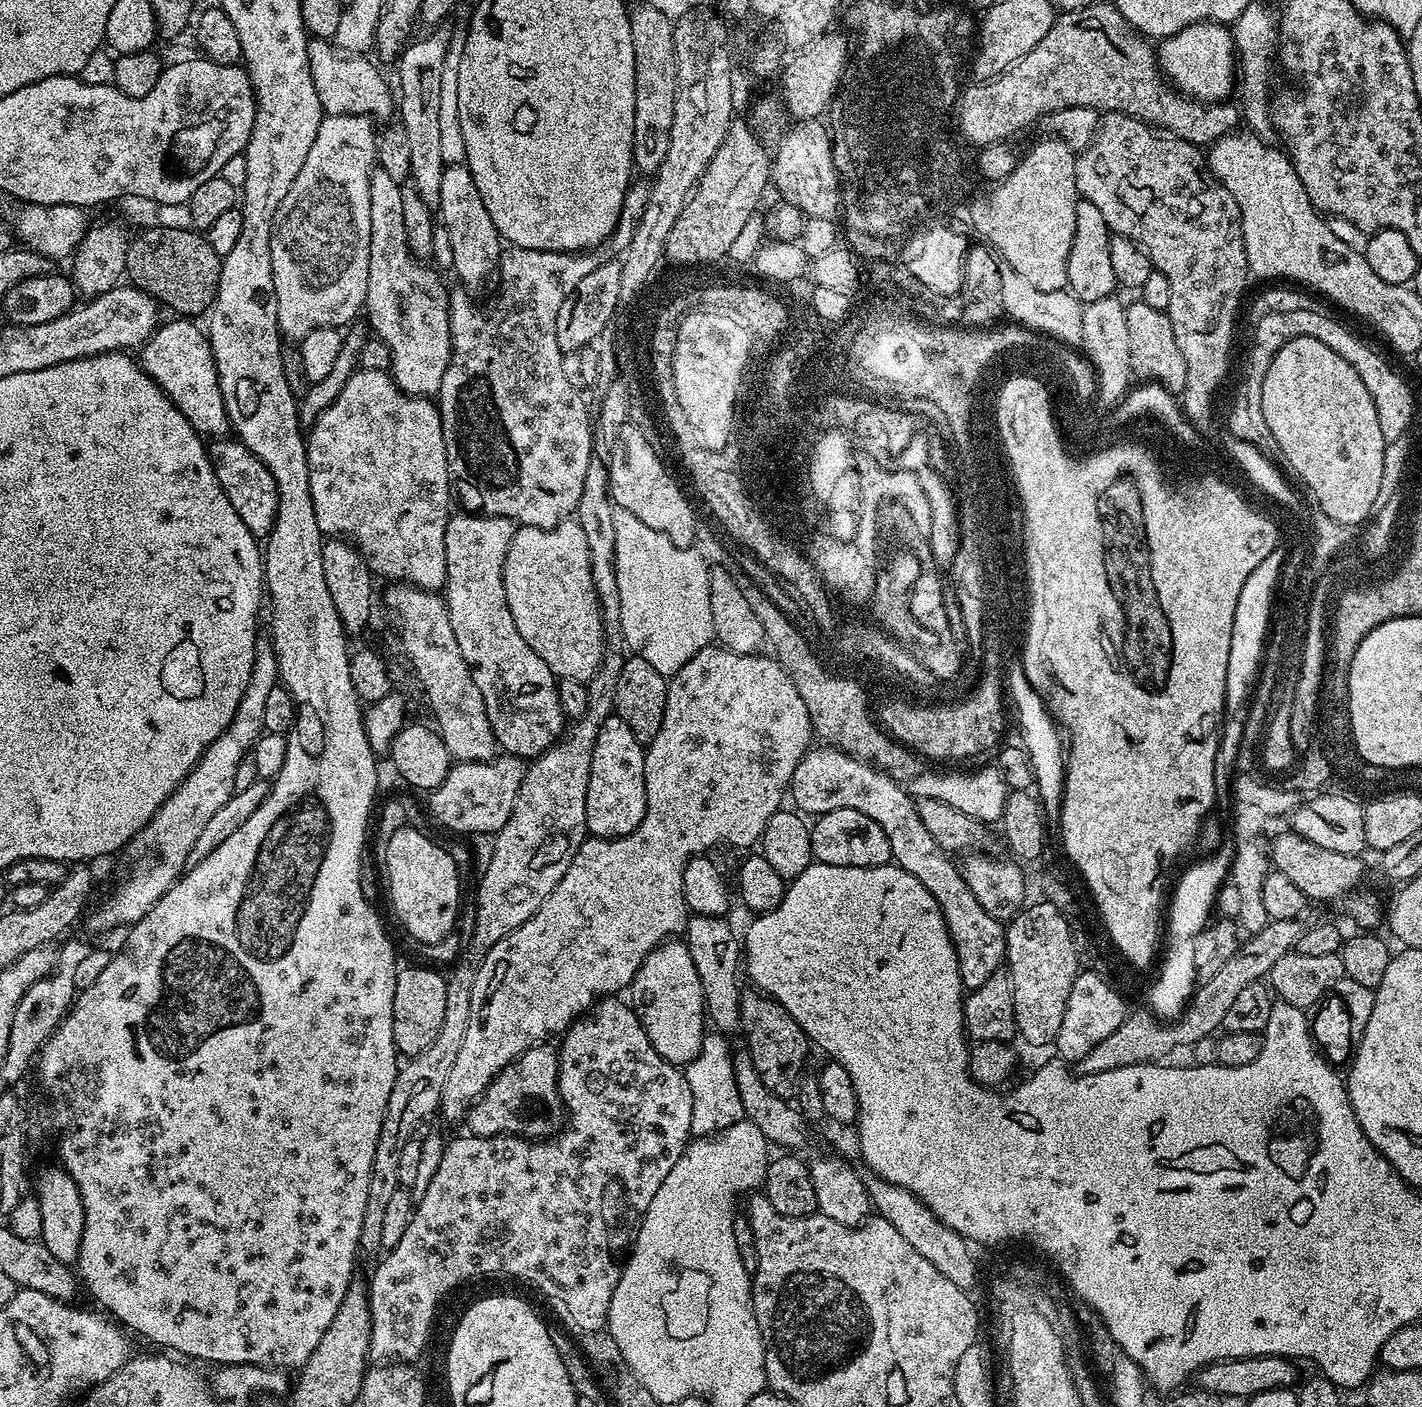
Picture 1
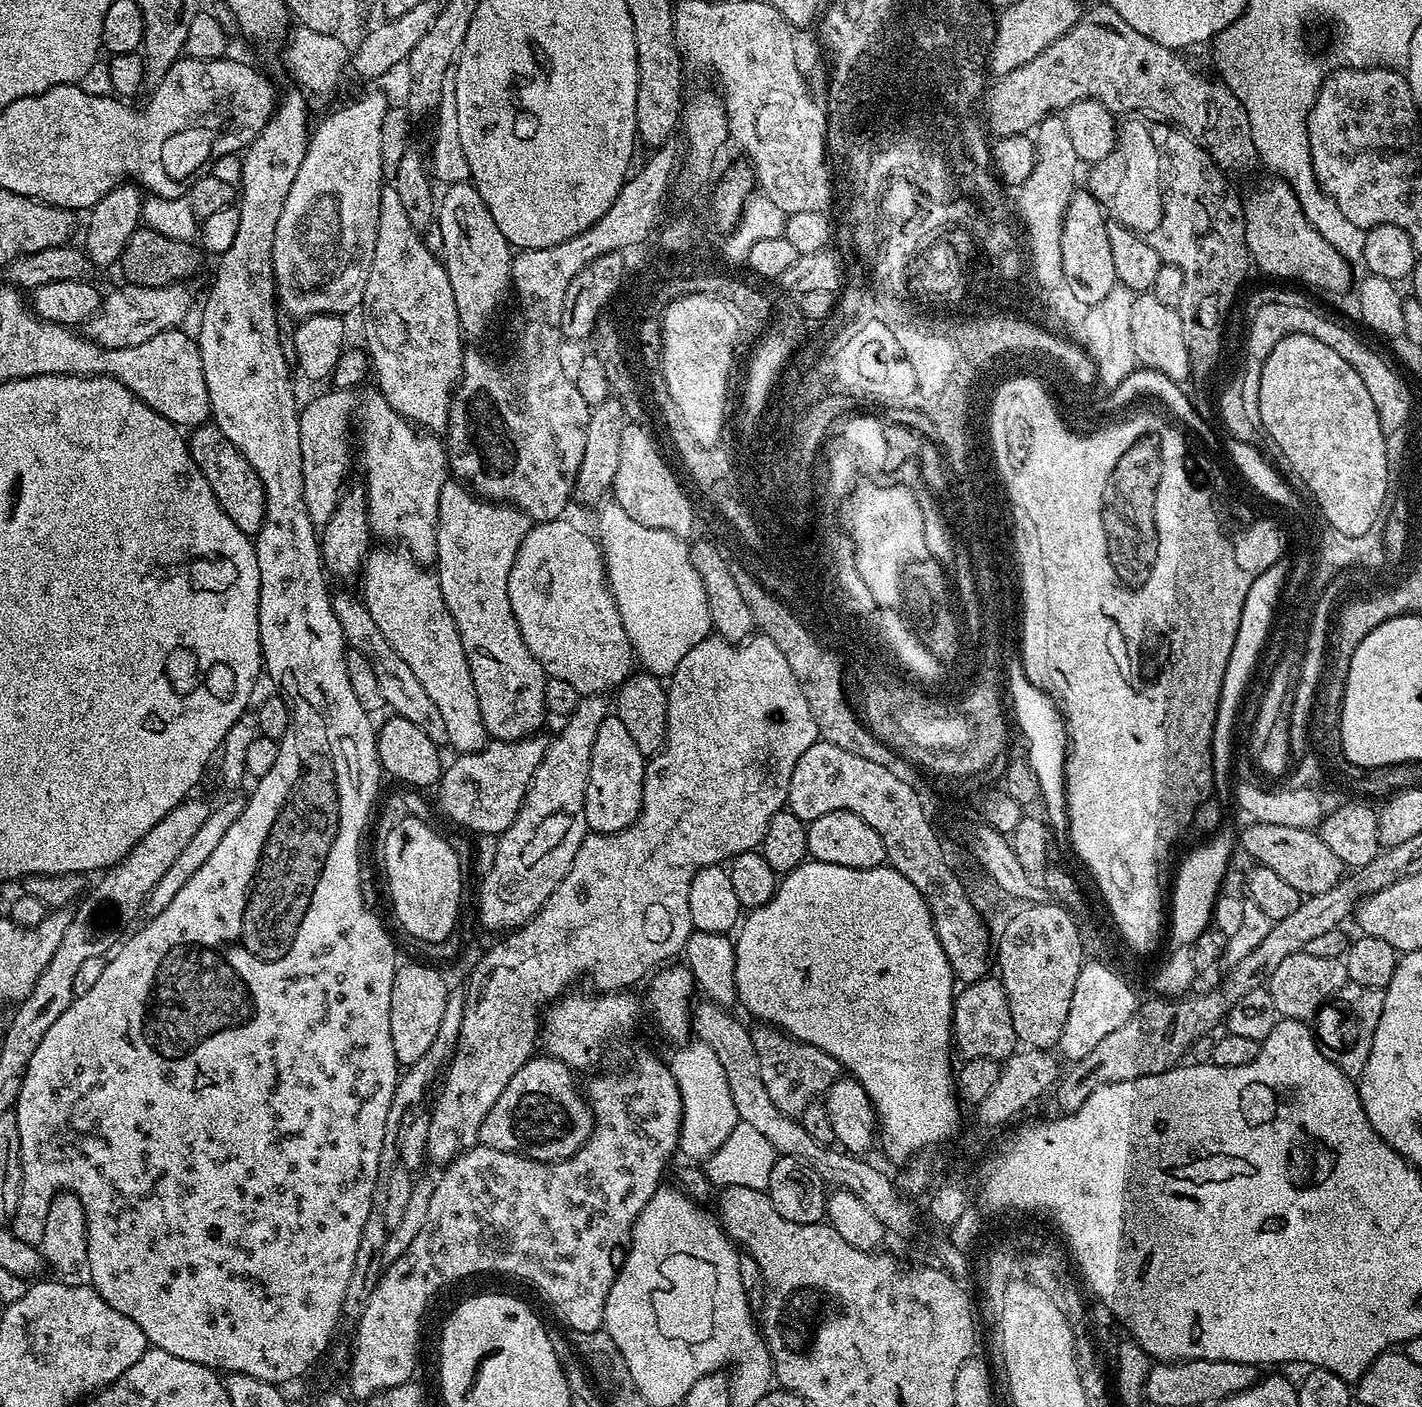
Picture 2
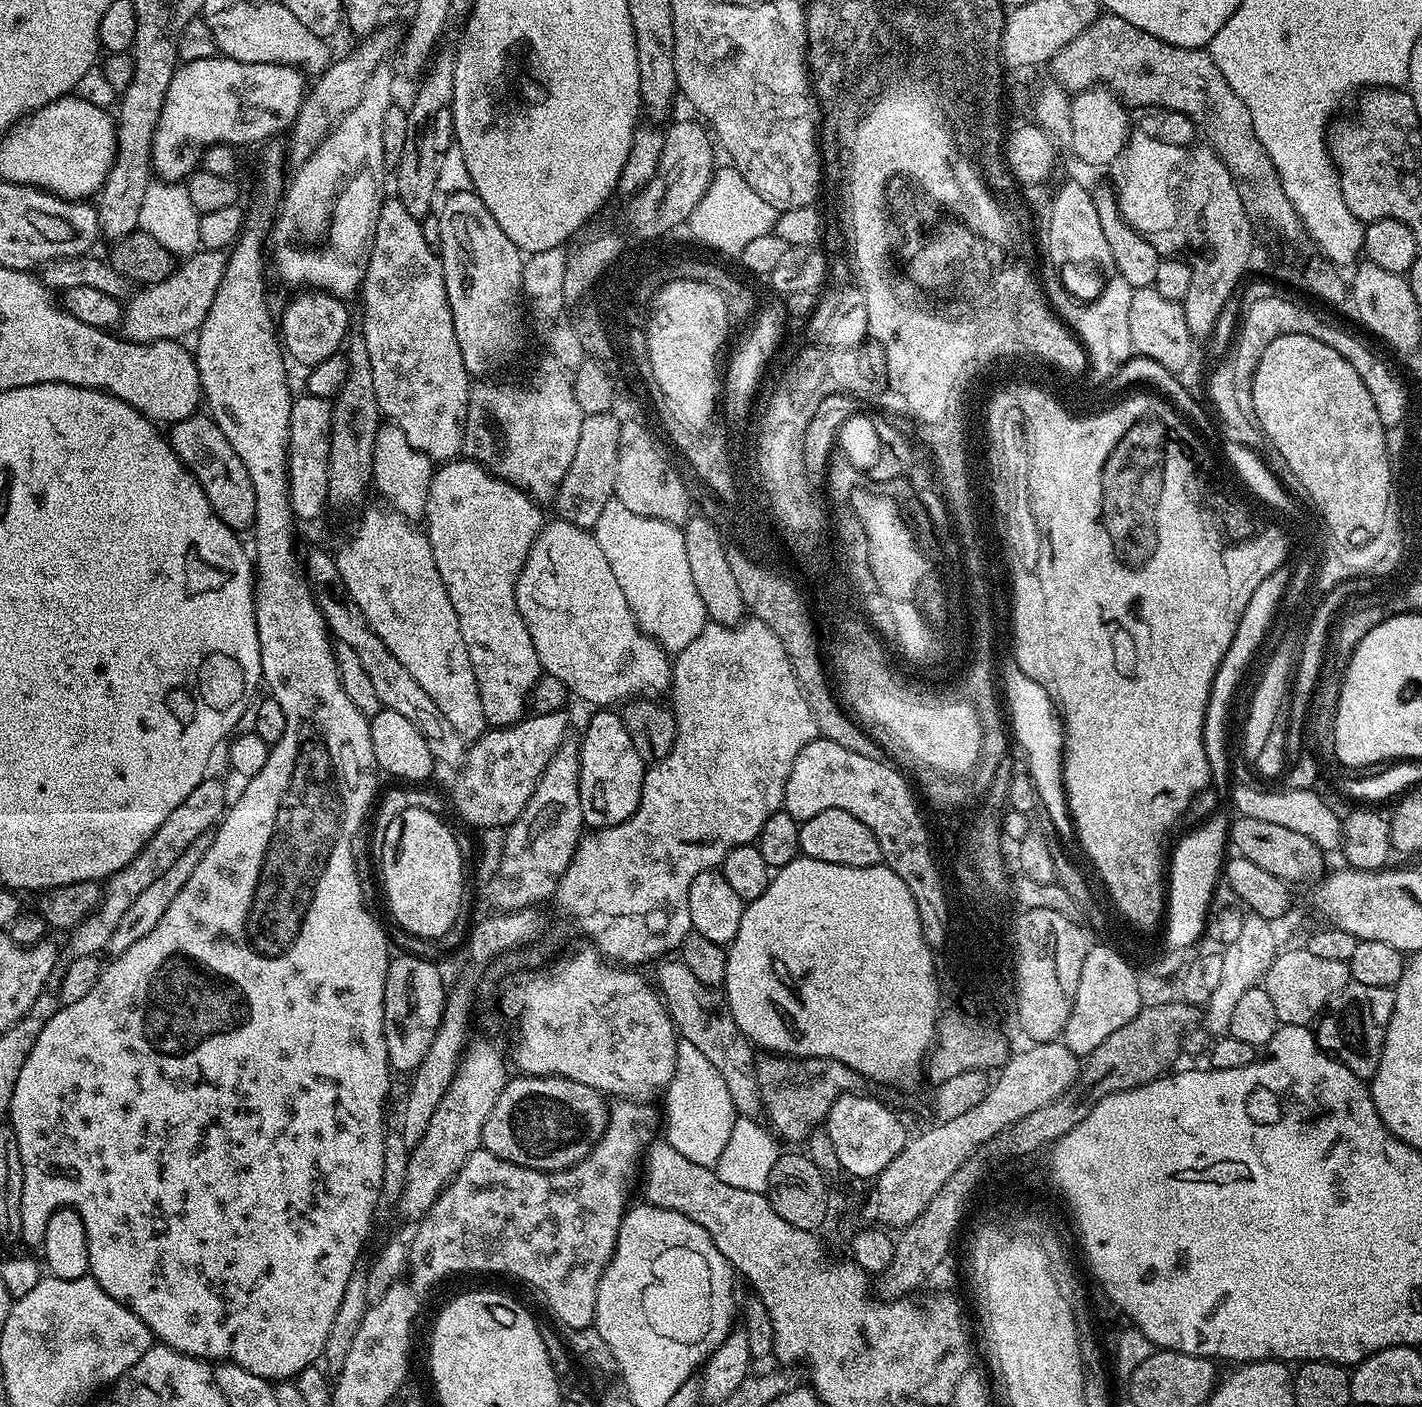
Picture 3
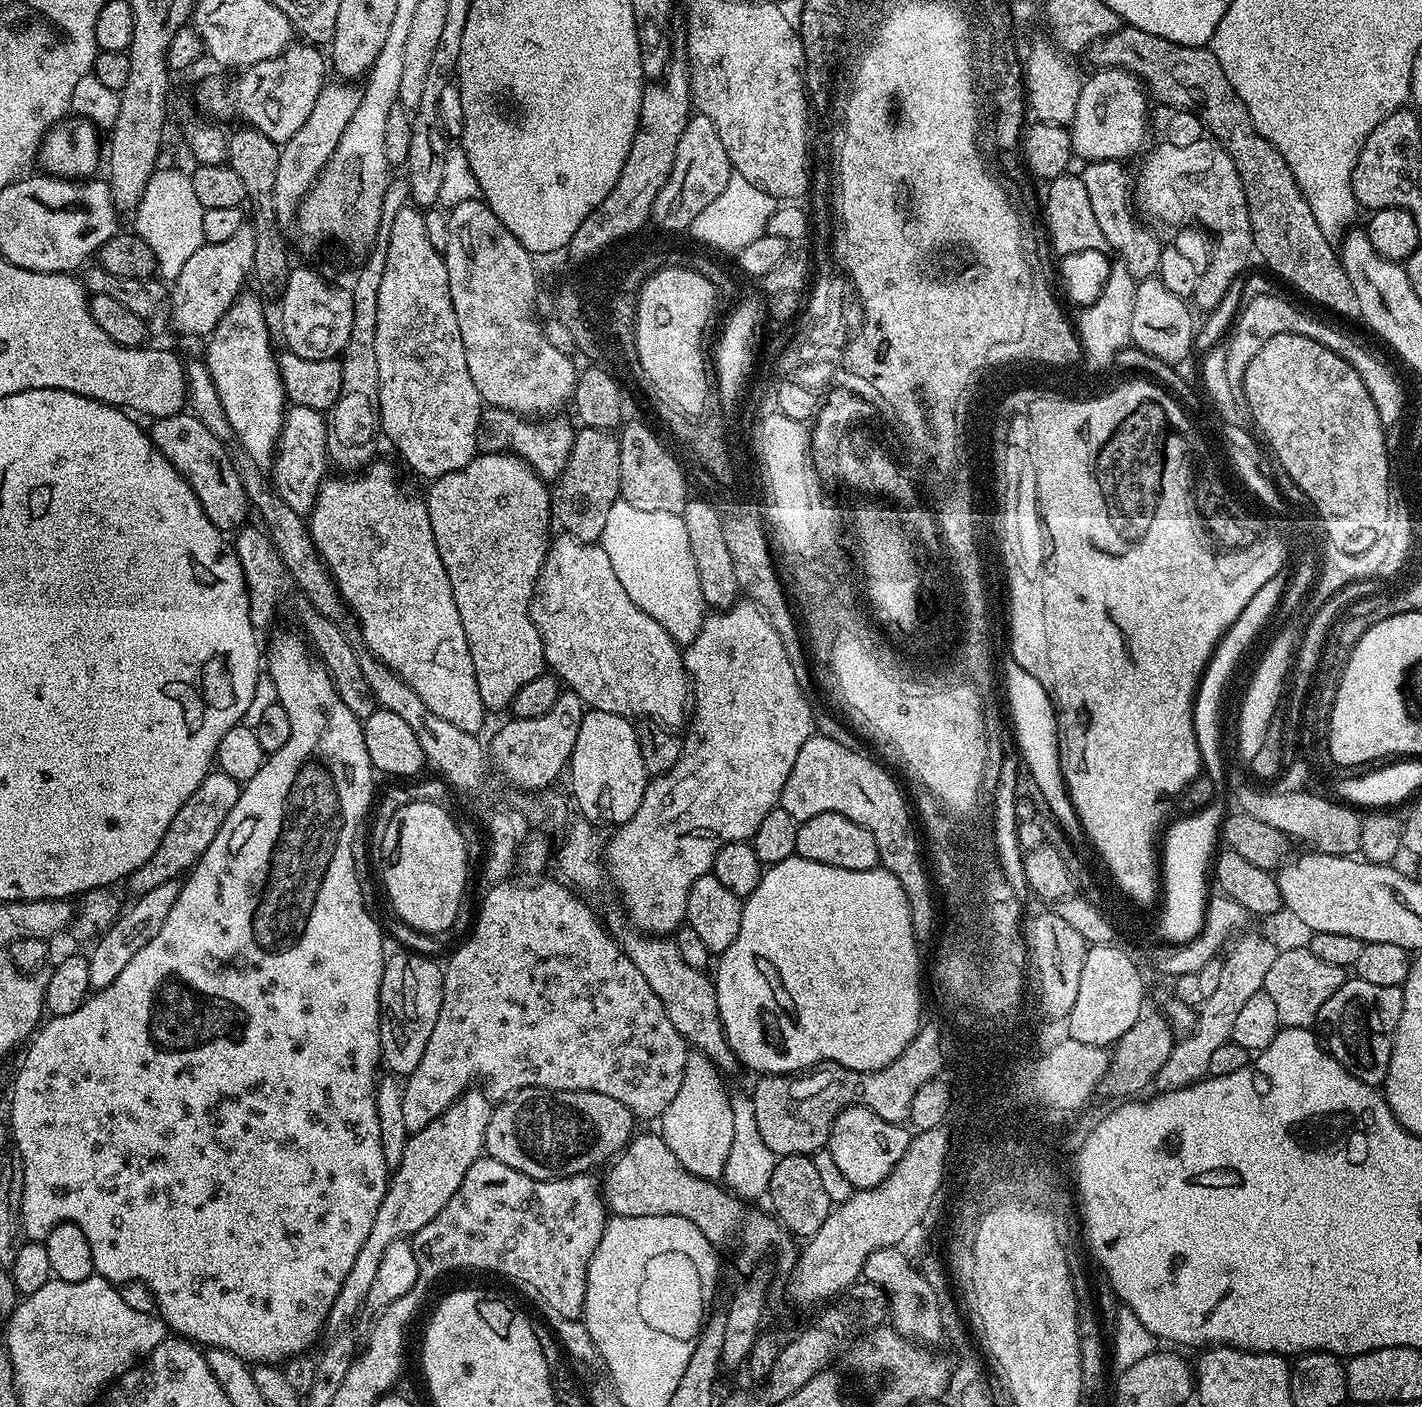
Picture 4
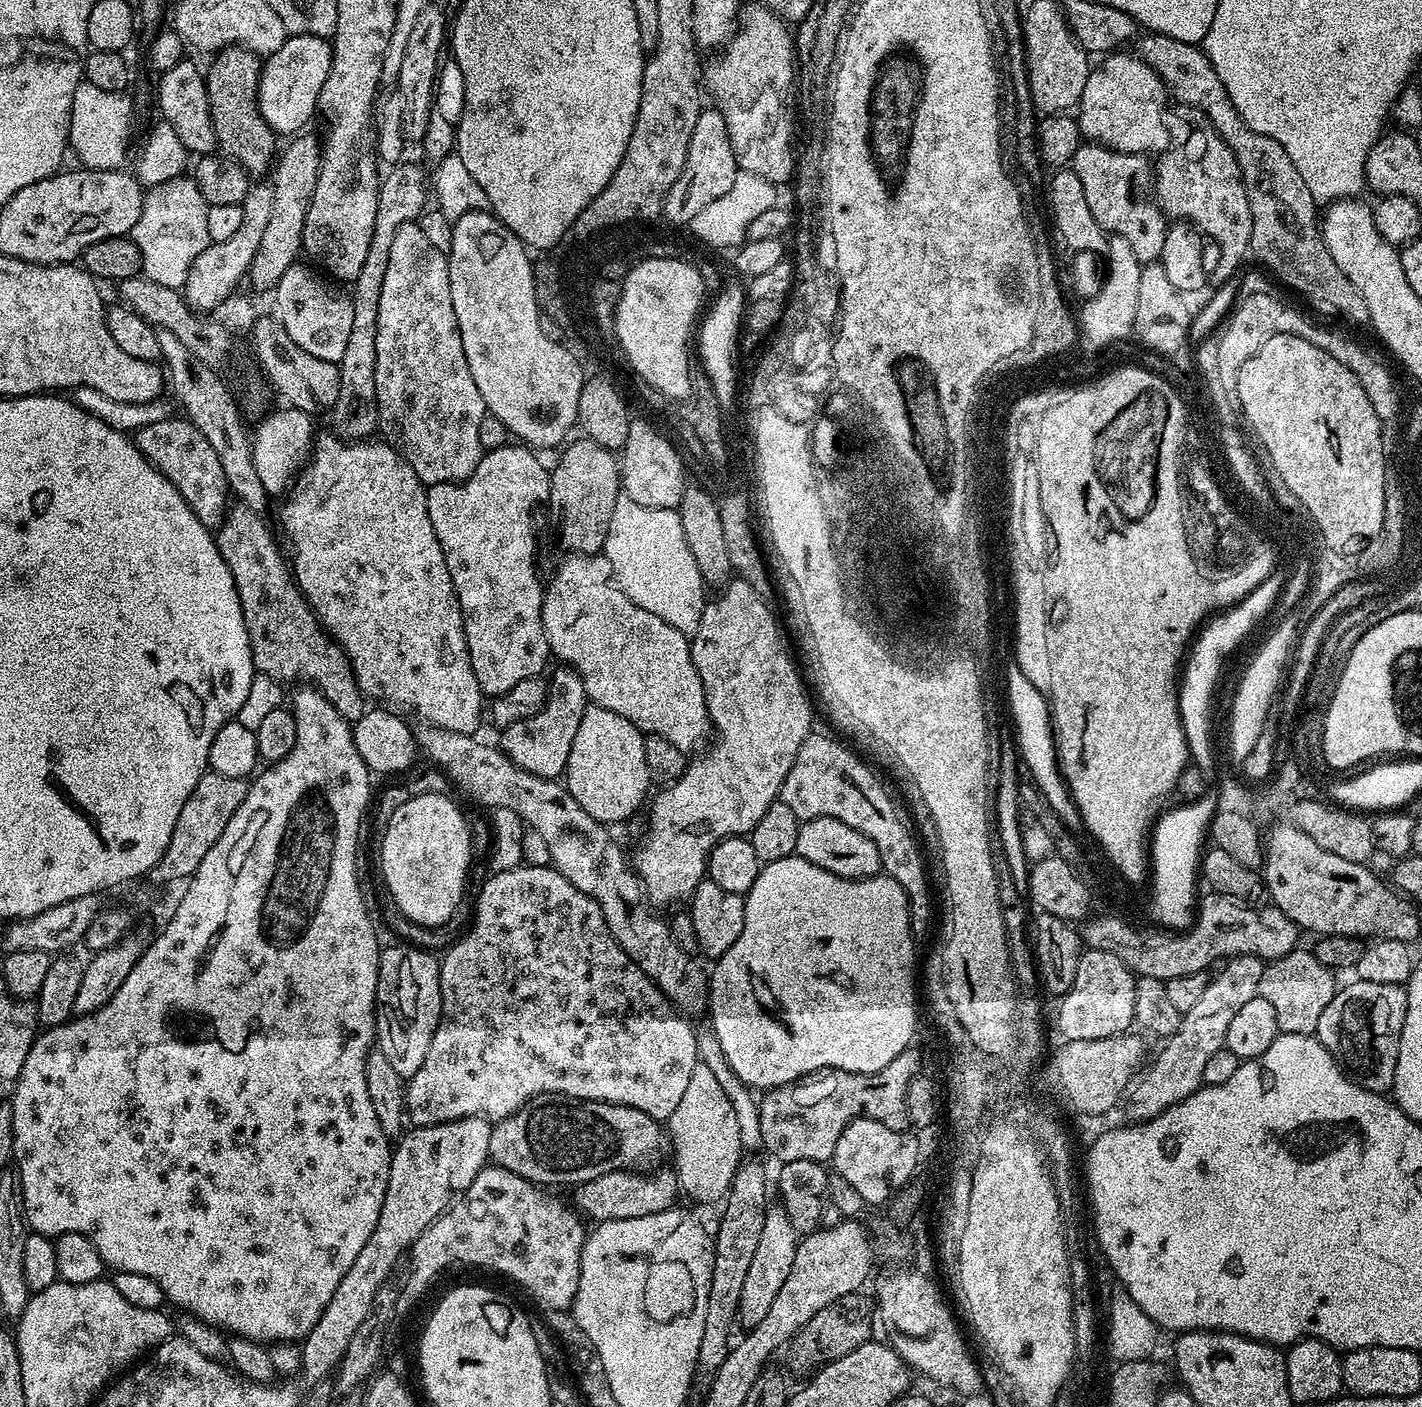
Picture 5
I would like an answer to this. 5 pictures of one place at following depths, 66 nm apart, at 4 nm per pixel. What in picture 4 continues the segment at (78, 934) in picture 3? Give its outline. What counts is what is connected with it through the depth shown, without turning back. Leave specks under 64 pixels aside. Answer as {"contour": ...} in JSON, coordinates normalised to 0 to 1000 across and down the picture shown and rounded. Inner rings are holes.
{"contour":[[[154,547],[147,548],[146,552],[128,570],[128,576],[122,579],[120,584],[120,590],[114,593],[114,598],[111,598],[111,604],[105,607],[105,610],[91,623],[94,635],[98,635],[103,633],[108,633],[108,630],[114,630],[114,627],[127,625],[145,607],[145,601],[150,598],[150,593],[156,590],[156,584],[159,584],[159,579],[165,576],[165,570],[169,566],[169,557],[165,553]]]}

